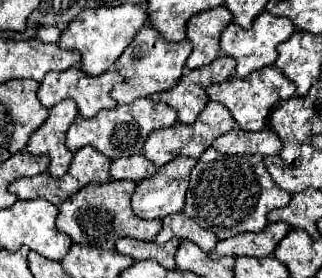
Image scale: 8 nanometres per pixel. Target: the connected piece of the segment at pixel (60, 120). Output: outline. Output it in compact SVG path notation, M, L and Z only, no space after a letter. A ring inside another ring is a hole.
M66 99L50 109L50 117L28 141L26 147L28 153L48 155L52 159L48 169L52 177L62 177L74 159L74 153L66 149L64 141L66 141L66 131L76 117L78 117L78 107L74 99Z

